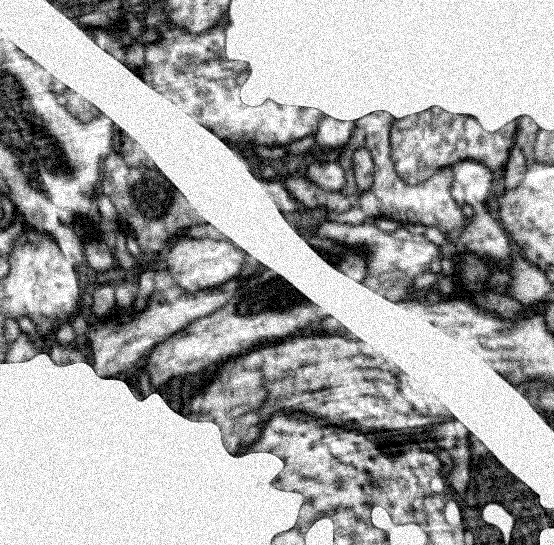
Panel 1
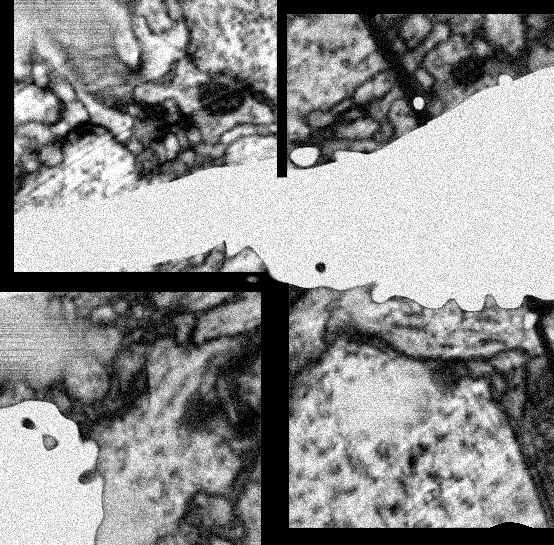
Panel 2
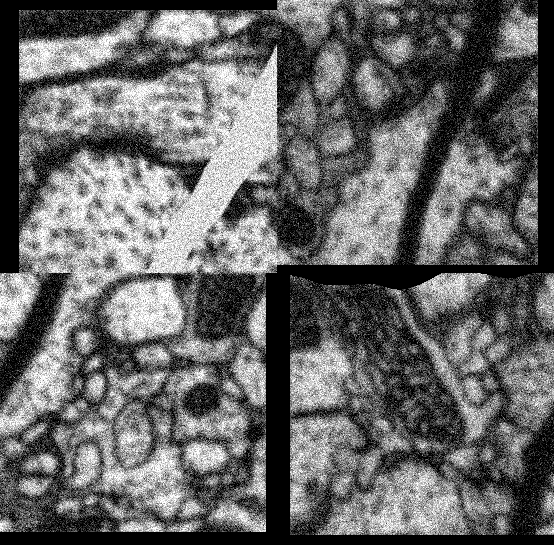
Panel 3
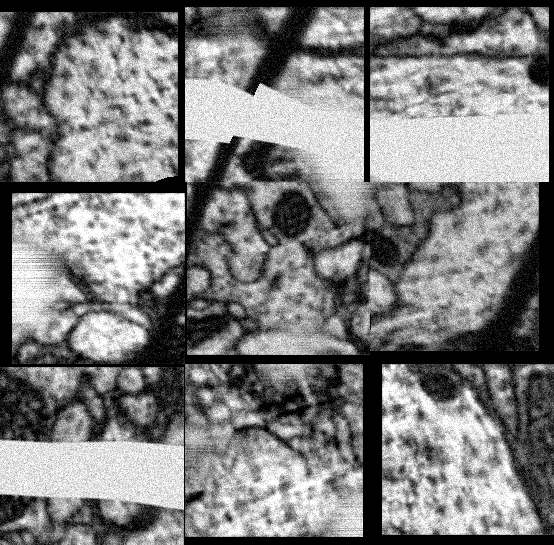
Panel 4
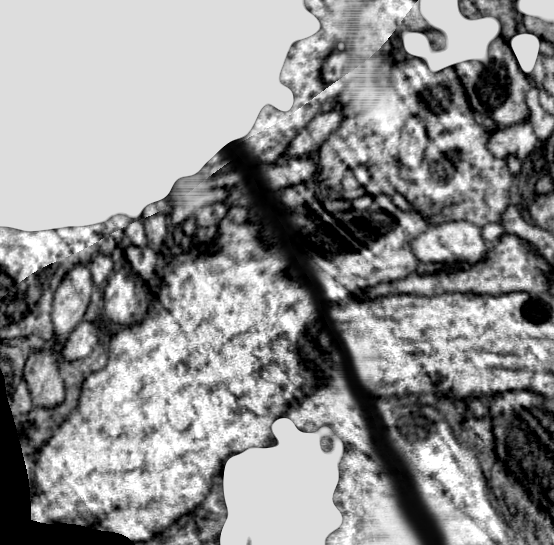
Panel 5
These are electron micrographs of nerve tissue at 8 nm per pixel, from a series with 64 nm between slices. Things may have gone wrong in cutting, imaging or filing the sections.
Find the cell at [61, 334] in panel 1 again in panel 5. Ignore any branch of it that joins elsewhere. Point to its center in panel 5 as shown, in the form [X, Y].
[134, 235]

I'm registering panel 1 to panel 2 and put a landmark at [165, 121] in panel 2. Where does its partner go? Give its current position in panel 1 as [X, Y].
[103, 226]

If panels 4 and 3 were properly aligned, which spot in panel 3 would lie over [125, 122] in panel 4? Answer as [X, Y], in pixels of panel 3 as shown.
[94, 266]

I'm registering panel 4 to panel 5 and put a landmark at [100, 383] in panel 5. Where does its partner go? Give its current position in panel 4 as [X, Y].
[456, 219]

